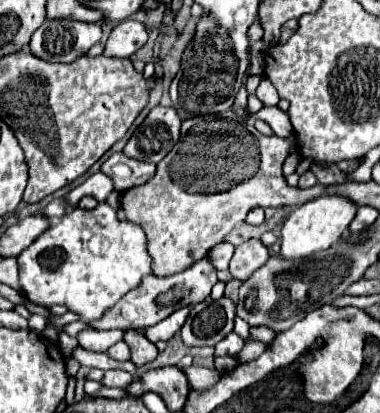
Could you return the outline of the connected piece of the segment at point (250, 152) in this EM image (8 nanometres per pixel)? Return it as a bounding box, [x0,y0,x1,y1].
[121,117,327,275]

